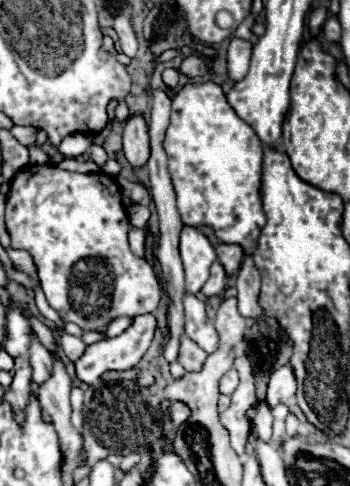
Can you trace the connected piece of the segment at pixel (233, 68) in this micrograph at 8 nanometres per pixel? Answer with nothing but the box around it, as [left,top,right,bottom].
[227,38,253,80]

